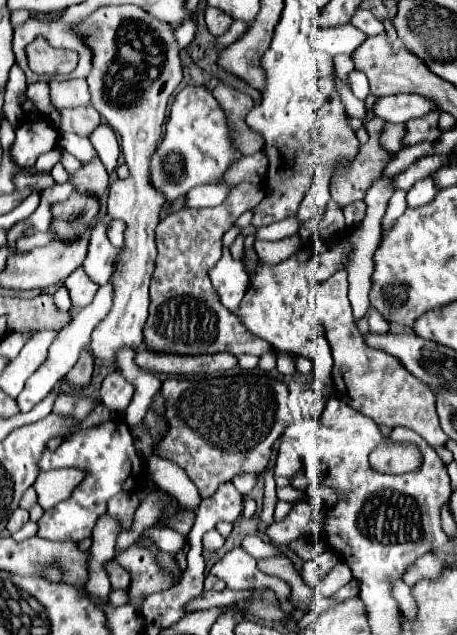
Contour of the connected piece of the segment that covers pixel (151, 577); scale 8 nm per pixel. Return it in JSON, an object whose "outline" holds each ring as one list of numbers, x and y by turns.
{"outline":[[141,537,139,543,123,551,117,551,115,561,131,573,131,585,129,585,131,605,139,603,143,597,151,593,175,587,177,581,181,579,183,571,179,571,179,575,167,575,167,571,159,567,157,553,159,547,149,537]]}

